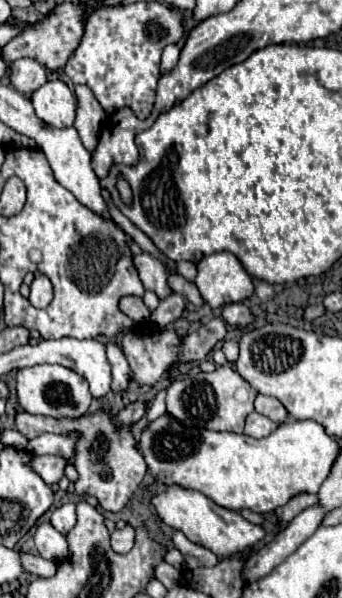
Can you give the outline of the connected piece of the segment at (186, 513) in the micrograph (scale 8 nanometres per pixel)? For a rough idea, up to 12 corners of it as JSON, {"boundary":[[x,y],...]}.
{"boundary":[[155,482],[157,516],[229,558],[263,528],[197,490]]}

